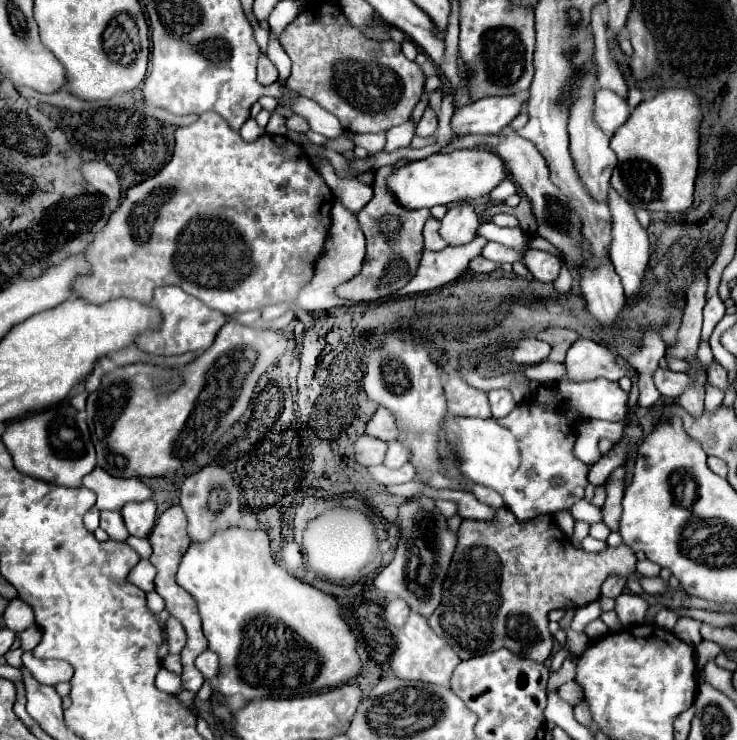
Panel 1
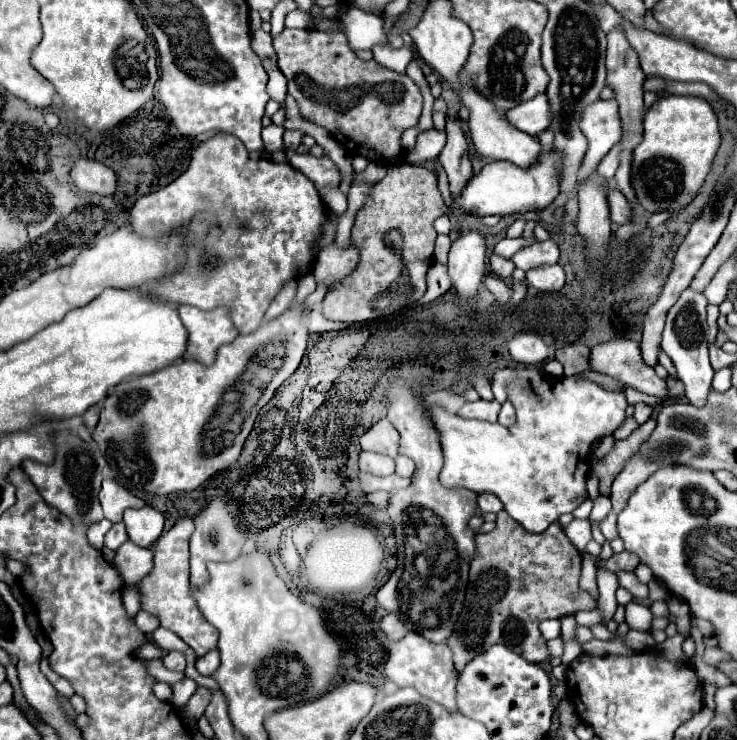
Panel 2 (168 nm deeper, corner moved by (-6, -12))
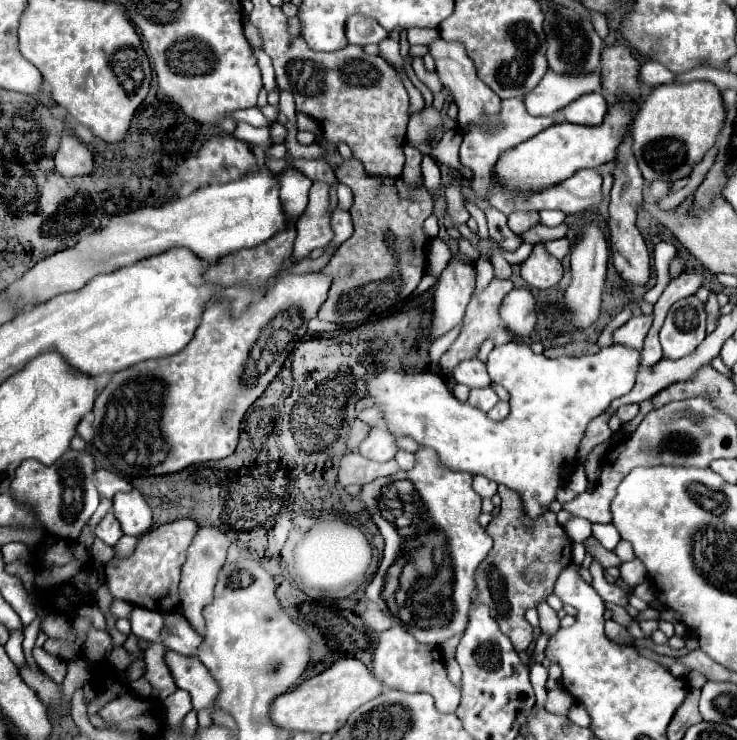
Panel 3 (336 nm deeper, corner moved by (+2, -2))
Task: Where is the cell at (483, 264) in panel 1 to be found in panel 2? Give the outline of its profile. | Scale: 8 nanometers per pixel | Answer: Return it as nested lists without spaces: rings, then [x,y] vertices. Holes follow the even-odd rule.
[[[492,256],[492,258],[490,258],[490,270],[492,270],[494,274],[498,274],[500,278],[504,278],[504,280],[506,280],[506,278],[512,274],[514,264],[512,264],[512,260],[508,260],[508,258]]]

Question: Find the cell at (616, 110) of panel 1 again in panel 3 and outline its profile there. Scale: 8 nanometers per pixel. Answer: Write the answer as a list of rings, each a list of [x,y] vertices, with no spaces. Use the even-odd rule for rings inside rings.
[[[600,92],[584,94],[564,108],[566,120],[582,126],[598,126],[598,122],[604,120],[606,112],[608,112],[608,104]]]

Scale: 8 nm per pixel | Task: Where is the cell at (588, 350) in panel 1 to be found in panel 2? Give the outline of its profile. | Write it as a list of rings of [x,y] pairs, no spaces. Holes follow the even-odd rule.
[[[612,338],[592,348],[590,366],[594,372],[608,374],[624,386],[636,386],[652,396],[666,396],[666,384],[652,366],[644,364],[638,340]]]

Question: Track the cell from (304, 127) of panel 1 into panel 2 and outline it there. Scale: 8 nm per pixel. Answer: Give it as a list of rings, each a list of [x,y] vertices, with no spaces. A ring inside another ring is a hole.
[[[286,130],[284,132],[284,148],[286,150],[296,150],[298,146],[300,146],[300,142],[302,142],[302,132],[298,132],[298,130]]]

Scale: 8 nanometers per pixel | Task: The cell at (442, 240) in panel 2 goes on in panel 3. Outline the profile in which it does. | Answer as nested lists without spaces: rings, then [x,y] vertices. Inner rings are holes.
[[[434,238],[430,244],[430,250],[428,250],[428,268],[426,270],[430,270],[432,274],[438,276],[446,268],[450,256],[452,256],[452,252],[450,252],[448,244],[440,238]]]

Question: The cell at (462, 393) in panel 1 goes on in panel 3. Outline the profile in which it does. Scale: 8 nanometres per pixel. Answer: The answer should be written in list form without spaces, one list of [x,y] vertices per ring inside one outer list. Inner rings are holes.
[[[488,386],[488,388],[472,388],[468,402],[470,402],[472,406],[488,412],[488,410],[492,410],[492,408],[496,406],[498,396],[496,396],[496,392],[494,392],[490,386]]]

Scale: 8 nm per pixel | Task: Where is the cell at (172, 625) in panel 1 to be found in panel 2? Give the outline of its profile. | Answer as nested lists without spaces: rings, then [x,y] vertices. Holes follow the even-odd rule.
[[[168,652],[168,654],[162,658],[162,662],[164,662],[164,666],[166,666],[168,670],[184,672],[184,668],[186,668],[186,660],[184,660],[184,654],[180,654],[180,652]]]

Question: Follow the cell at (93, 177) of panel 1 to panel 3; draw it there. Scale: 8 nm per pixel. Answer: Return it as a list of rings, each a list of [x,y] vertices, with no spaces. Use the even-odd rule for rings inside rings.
[[[72,134],[62,136],[54,160],[56,160],[56,170],[62,176],[88,176],[92,174],[94,168],[94,156],[90,148]]]

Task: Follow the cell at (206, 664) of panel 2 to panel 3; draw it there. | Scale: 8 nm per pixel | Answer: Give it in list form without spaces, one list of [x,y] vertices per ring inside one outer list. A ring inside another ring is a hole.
[[[164,614],[164,622],[162,644],[178,654],[196,656],[202,636],[188,624],[188,620],[182,614]]]

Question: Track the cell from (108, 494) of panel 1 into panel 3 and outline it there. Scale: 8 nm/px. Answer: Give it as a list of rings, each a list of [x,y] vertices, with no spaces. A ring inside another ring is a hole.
[[[96,470],[96,490],[102,498],[112,500],[118,492],[130,492],[132,486],[122,474],[110,470]]]

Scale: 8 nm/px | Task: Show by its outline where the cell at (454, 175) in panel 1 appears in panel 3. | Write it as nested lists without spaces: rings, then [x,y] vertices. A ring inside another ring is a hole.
[[[622,102],[618,106],[612,106],[604,118],[604,122],[600,126],[578,126],[578,124],[570,124],[570,122],[562,122],[562,124],[554,124],[546,130],[542,130],[540,134],[536,134],[534,138],[518,144],[516,148],[510,148],[506,152],[500,154],[500,160],[494,166],[494,176],[496,176],[496,184],[504,190],[510,190],[514,194],[520,192],[542,192],[544,188],[550,188],[558,182],[562,182],[564,178],[570,178],[570,174],[574,174],[580,168],[596,168],[600,164],[612,162],[616,156],[616,148],[618,142],[622,142],[624,130],[628,128],[632,120],[632,108],[630,106],[622,106]]]

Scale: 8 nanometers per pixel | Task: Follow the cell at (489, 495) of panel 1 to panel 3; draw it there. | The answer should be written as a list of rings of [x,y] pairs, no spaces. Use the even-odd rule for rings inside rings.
[[[474,476],[474,490],[482,498],[492,498],[496,494],[496,482],[490,482],[486,476]]]

